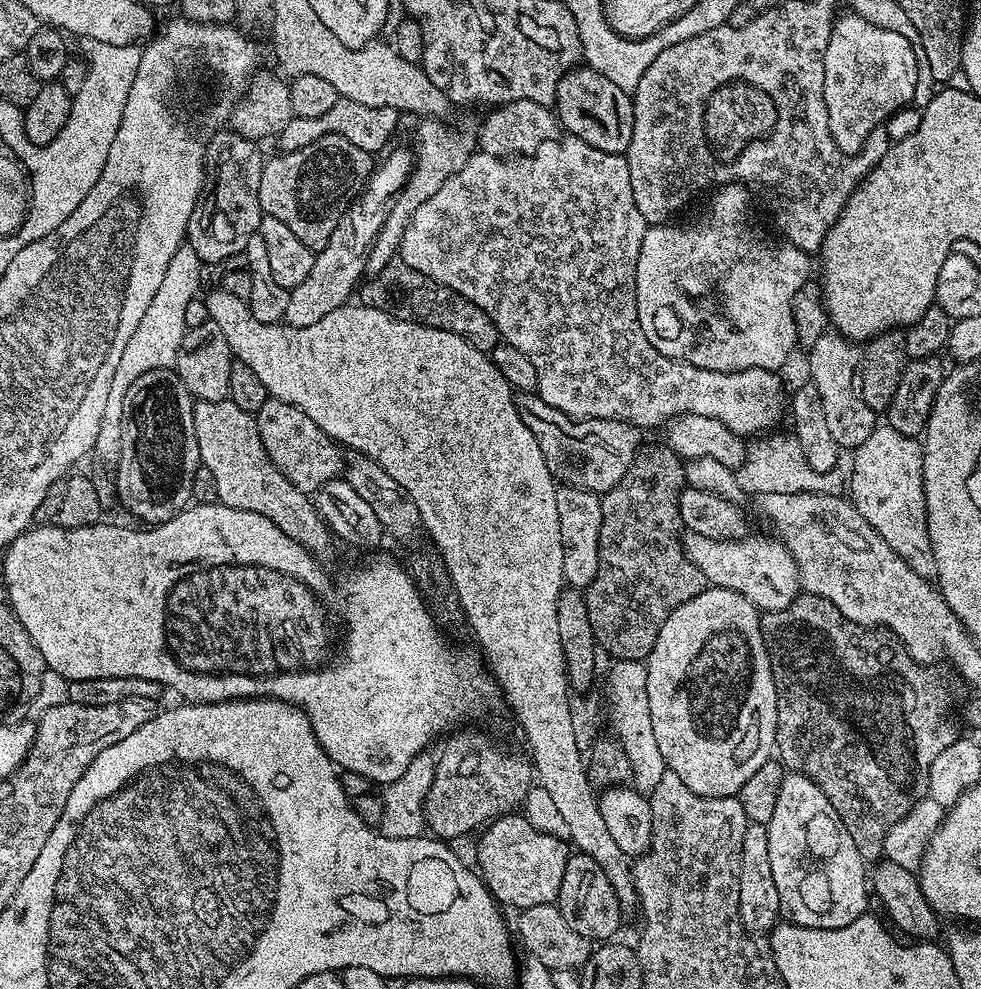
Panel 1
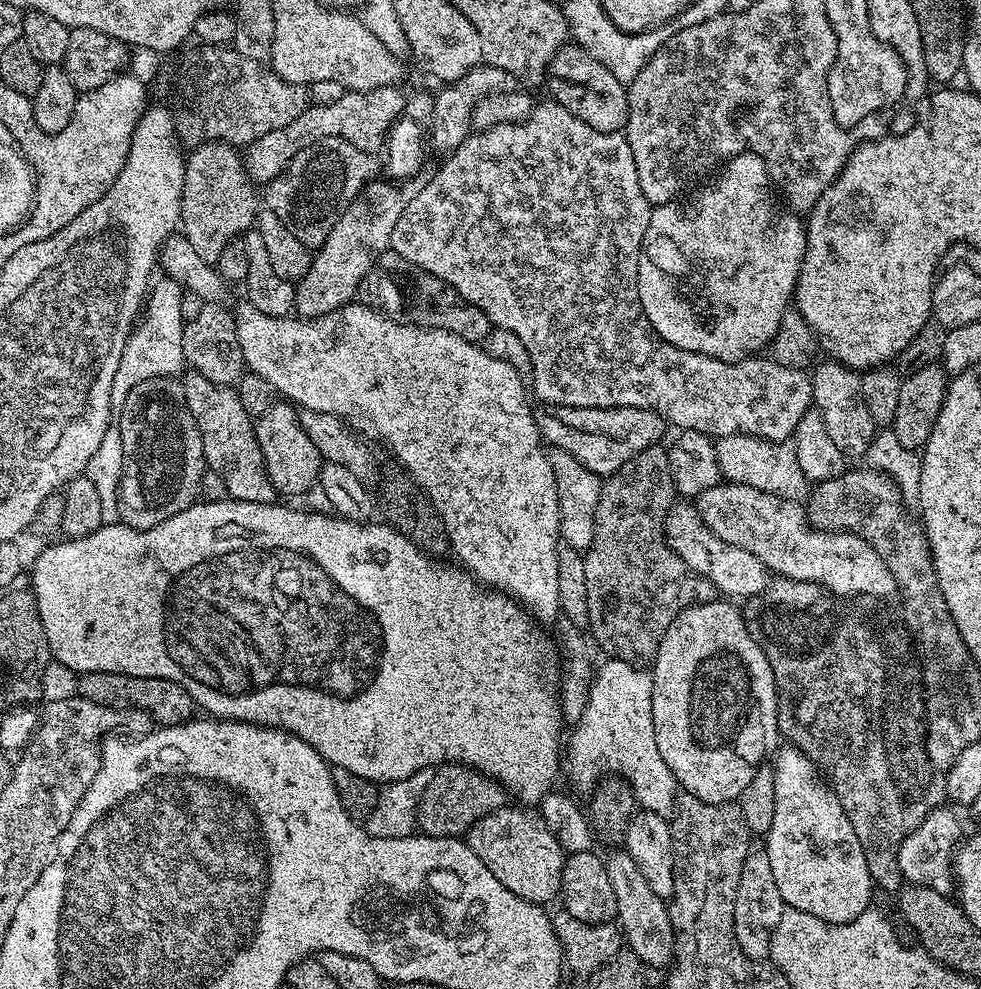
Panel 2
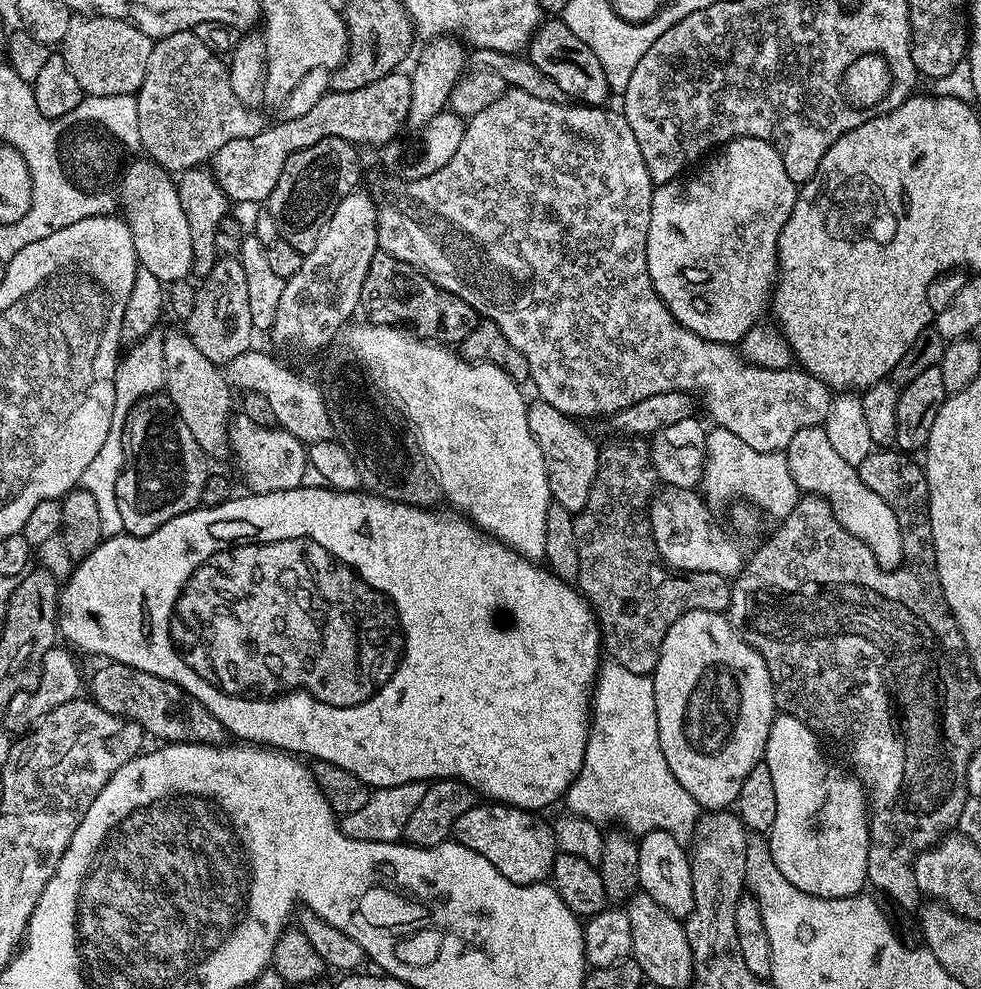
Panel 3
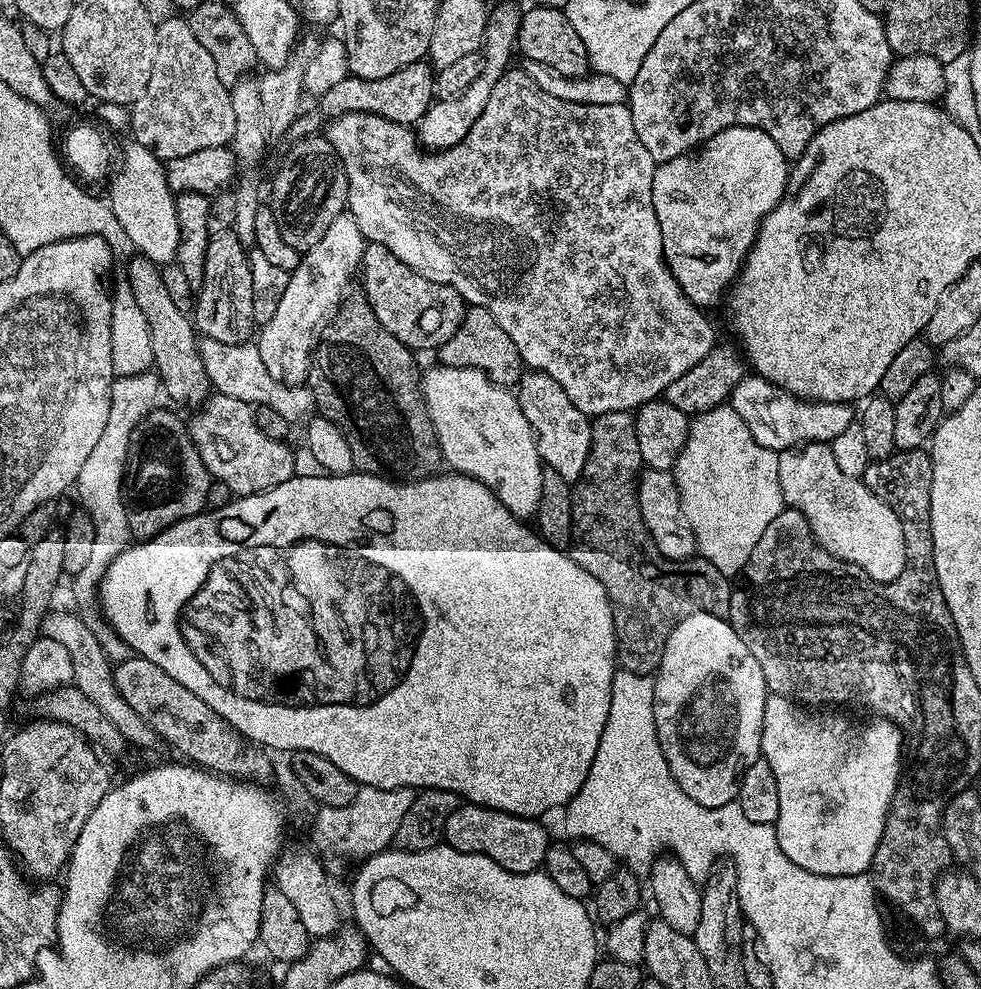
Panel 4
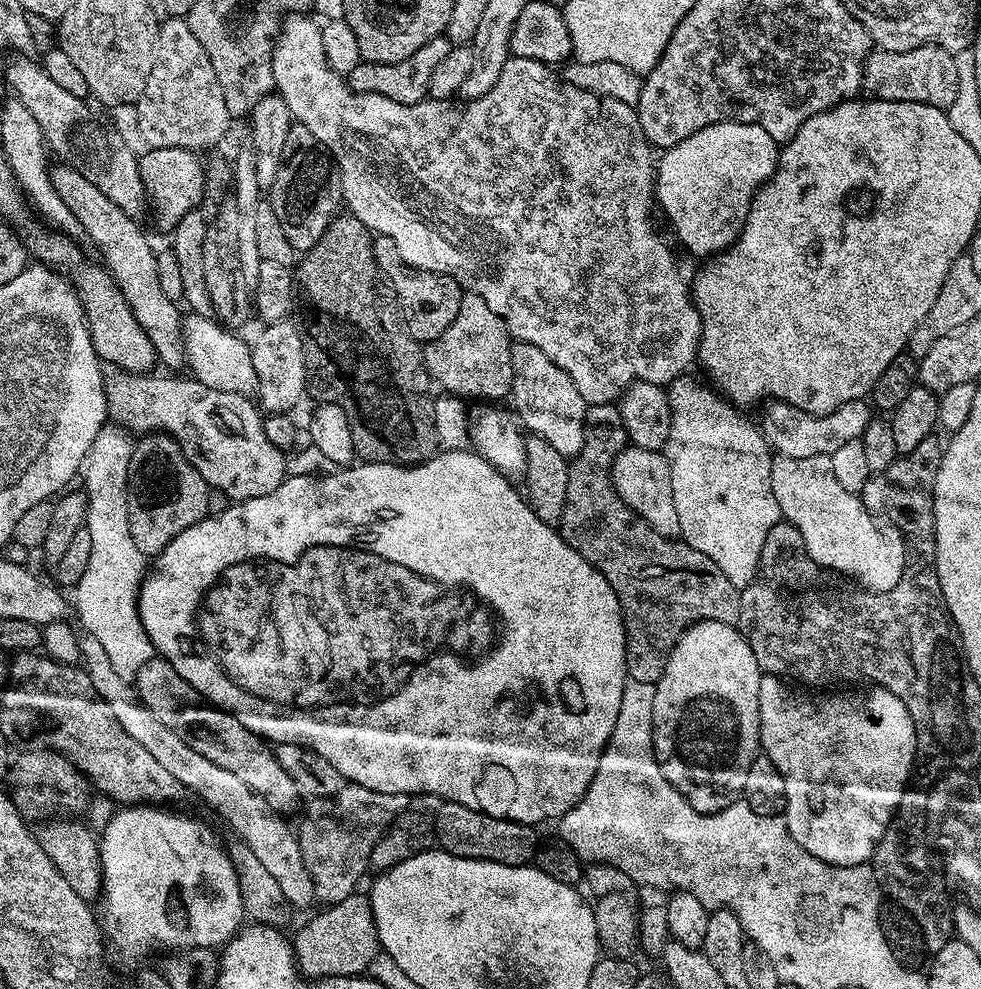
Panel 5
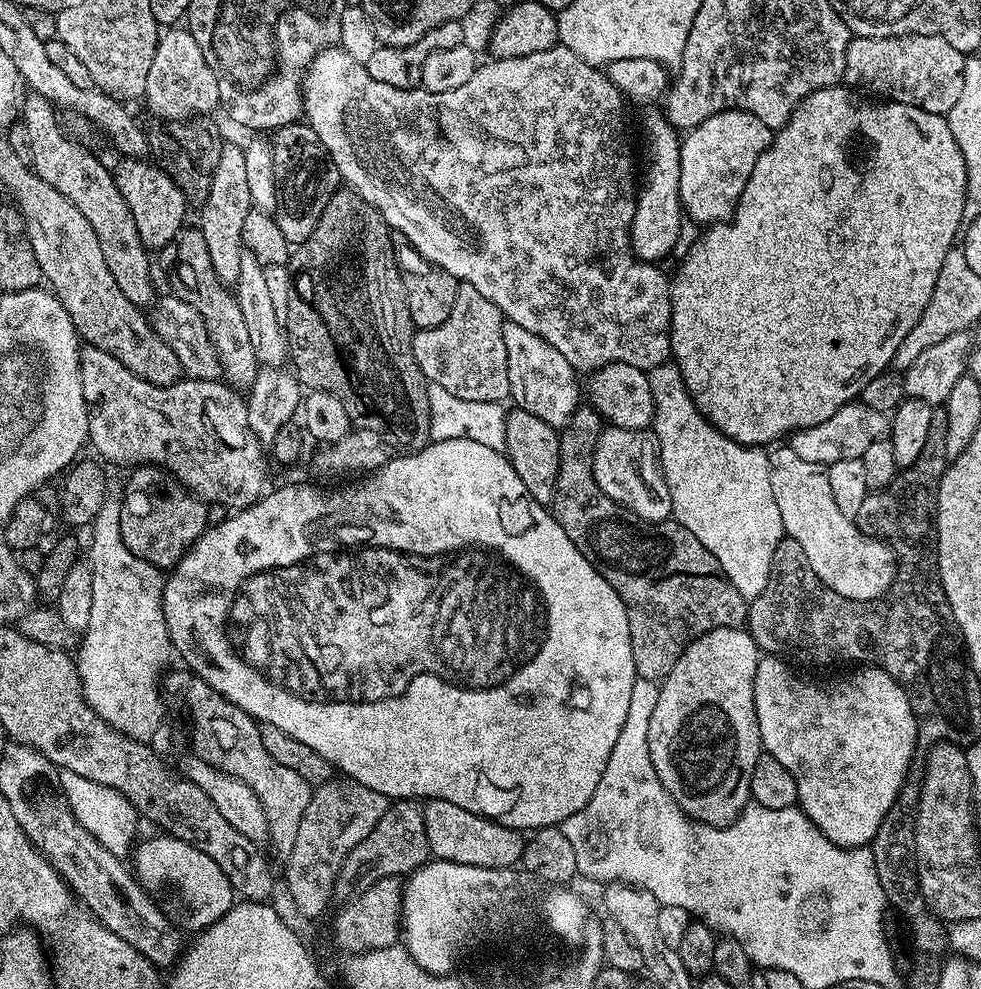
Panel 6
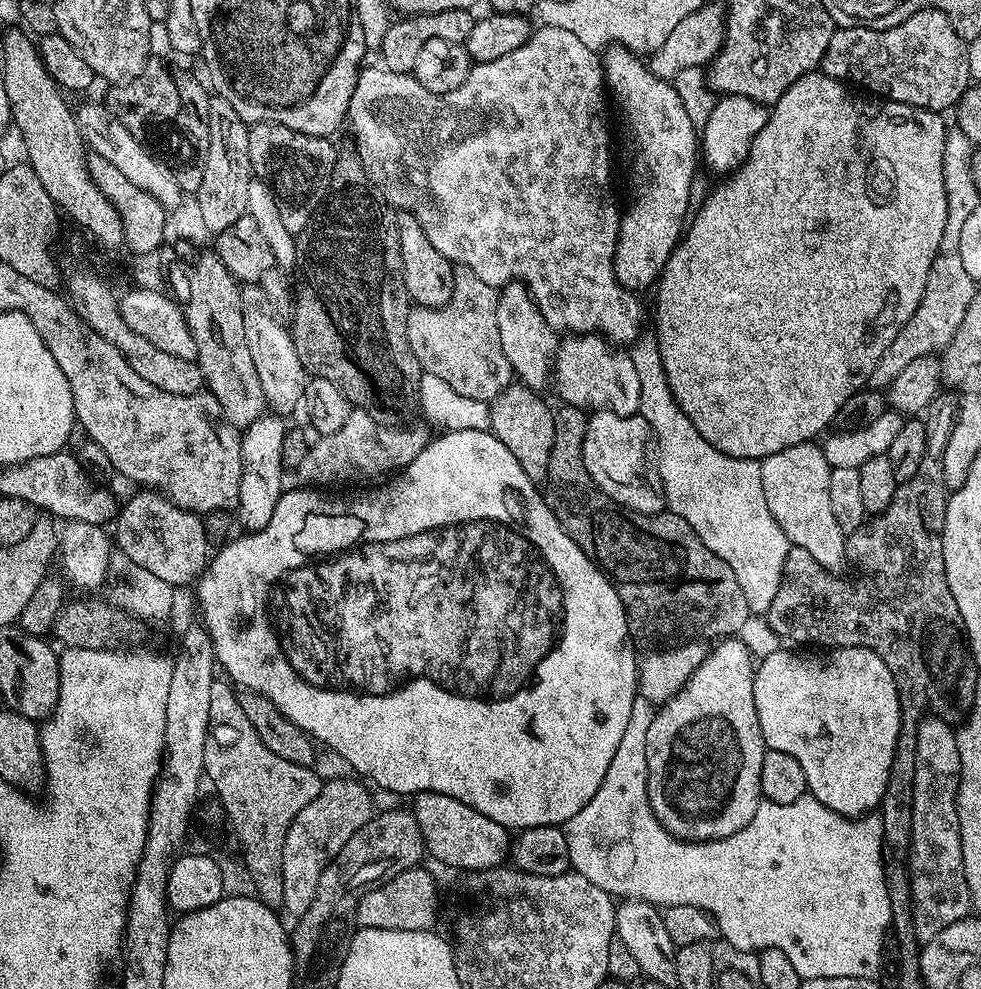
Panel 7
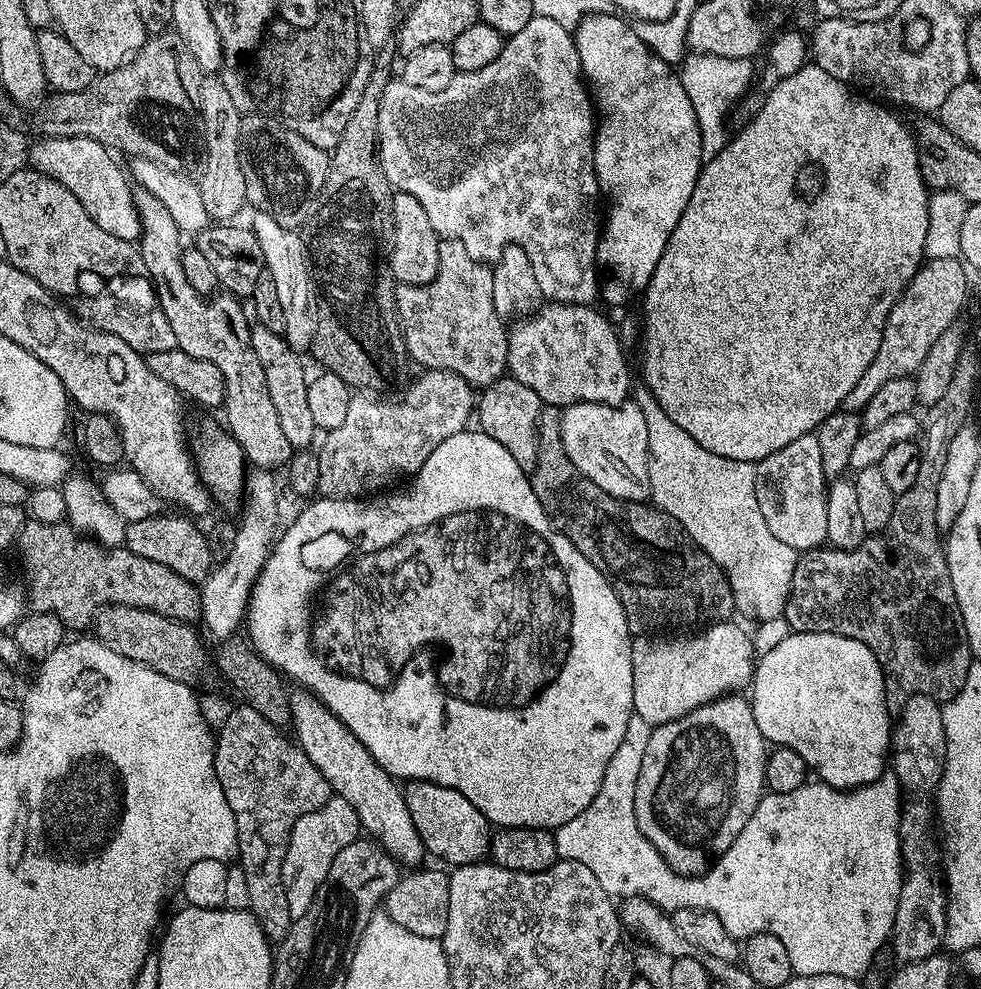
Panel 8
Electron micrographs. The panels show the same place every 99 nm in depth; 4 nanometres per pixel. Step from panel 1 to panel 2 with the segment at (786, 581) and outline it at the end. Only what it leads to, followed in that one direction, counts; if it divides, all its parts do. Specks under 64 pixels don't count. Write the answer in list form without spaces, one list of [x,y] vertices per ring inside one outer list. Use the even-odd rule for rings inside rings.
[[[677,502],[672,505],[672,509],[666,514],[664,519],[664,539],[686,562],[690,570],[697,572],[699,576],[704,576],[716,588],[717,593],[724,598],[736,598],[732,596],[744,596],[751,598],[760,595],[770,583],[770,573],[754,554],[742,550],[738,546],[730,546],[722,542],[712,531],[702,522],[699,512],[691,503],[683,504]]]

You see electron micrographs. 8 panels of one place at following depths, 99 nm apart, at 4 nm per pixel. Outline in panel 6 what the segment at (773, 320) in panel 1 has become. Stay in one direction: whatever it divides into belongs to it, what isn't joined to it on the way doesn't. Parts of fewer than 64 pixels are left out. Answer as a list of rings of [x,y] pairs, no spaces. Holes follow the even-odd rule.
[[[722,110],[706,118],[706,122],[687,129],[680,142],[678,174],[683,215],[699,226],[731,220],[738,198],[742,190],[746,190],[750,174],[754,174],[754,162],[772,145],[773,135],[773,129],[768,128],[766,122],[746,110]]]

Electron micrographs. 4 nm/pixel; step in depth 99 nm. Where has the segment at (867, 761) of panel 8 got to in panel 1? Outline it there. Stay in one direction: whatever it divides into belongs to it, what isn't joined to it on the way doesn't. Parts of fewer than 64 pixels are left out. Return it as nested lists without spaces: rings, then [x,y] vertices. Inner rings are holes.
[[[788,772],[785,775],[782,790],[778,792],[778,803],[774,806],[774,814],[767,826],[770,834],[770,870],[774,873],[774,886],[778,886],[780,911],[791,923],[806,928],[841,928],[850,926],[850,922],[854,922],[859,916],[863,916],[869,911],[870,876],[866,871],[866,861],[858,854],[858,846],[854,846],[854,838],[850,838],[850,834],[846,834],[846,826],[838,818],[838,810],[834,810],[834,806],[830,806],[830,798],[826,798],[826,794],[822,794],[822,790],[817,784],[810,782],[810,778],[797,772]]]

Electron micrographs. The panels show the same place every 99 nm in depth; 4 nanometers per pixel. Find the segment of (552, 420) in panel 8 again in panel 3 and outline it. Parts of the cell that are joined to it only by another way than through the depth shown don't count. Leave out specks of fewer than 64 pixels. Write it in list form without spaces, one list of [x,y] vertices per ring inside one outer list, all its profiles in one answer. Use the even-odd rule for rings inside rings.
[[[620,438],[617,444],[603,445],[598,474],[594,486],[590,486],[590,498],[586,498],[586,506],[574,516],[580,563],[578,588],[596,613],[603,651],[611,663],[626,666],[626,670],[643,676],[655,672],[662,642],[682,614],[694,610],[727,613],[732,597],[732,584],[725,577],[716,572],[678,572],[668,567],[658,554],[648,517],[648,505],[657,491],[658,477],[648,445],[649,441],[644,438]]]

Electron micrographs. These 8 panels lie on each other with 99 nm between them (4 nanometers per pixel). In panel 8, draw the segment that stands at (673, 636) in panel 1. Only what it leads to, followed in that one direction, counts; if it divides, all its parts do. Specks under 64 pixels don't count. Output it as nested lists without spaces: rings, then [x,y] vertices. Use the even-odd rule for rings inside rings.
[[[725,694],[719,699],[712,699],[706,704],[693,709],[677,720],[653,727],[650,734],[650,742],[646,742],[646,750],[642,754],[642,766],[638,770],[638,782],[634,786],[634,818],[638,818],[638,830],[646,834],[650,846],[662,854],[662,858],[681,876],[699,876],[701,872],[707,872],[710,865],[723,852],[730,850],[734,838],[742,834],[746,822],[750,822],[750,814],[758,806],[758,802],[766,794],[764,782],[764,762],[766,759],[766,741],[762,730],[758,730],[758,722],[754,722],[751,703],[742,698],[740,694]]]

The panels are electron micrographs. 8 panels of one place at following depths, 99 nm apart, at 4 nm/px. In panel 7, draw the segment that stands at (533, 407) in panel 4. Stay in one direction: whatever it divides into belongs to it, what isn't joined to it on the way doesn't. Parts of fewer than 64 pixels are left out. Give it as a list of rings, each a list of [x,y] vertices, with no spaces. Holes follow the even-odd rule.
[[[509,282],[499,289],[498,334],[502,337],[502,351],[506,353],[506,362],[510,362],[513,377],[525,388],[543,390],[548,388],[552,375],[552,361],[556,359],[558,334],[548,325],[546,318],[538,310],[534,298],[525,284]]]

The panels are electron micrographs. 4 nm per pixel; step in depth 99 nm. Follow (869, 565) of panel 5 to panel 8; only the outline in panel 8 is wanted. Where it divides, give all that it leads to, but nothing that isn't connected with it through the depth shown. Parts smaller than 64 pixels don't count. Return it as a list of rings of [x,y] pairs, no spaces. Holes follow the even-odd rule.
[[[815,434],[794,438],[794,442],[790,442],[790,446],[782,446],[782,450],[759,461],[756,464],[754,490],[758,498],[758,510],[762,510],[762,518],[766,518],[766,526],[770,526],[774,538],[786,542],[786,546],[796,549],[800,554],[821,547],[827,541],[826,498],[828,490],[822,470],[822,449],[818,447],[818,438]]]

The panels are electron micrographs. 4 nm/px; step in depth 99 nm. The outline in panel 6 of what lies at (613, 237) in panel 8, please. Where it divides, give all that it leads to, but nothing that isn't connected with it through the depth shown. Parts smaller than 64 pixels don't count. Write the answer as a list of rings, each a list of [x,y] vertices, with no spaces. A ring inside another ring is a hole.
[[[663,111],[648,112],[644,116],[644,188],[636,193],[636,209],[630,226],[630,242],[632,255],[638,260],[660,262],[660,259],[671,257],[672,247],[677,241],[679,222],[682,217],[680,191],[678,190],[678,174],[680,173],[681,133],[668,121]]]

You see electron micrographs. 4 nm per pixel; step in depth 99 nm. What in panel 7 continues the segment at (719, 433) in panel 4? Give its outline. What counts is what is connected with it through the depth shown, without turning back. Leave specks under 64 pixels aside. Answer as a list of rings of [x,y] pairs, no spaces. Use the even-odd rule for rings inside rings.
[[[641,331],[638,339],[632,341],[627,349],[627,354],[630,362],[634,362],[634,370],[638,370],[638,383],[642,390],[638,415],[646,418],[648,431],[654,441],[654,463],[664,487],[664,503],[667,511],[686,518],[694,534],[698,534],[698,538],[702,538],[702,542],[706,542],[706,546],[710,546],[710,550],[714,550],[714,554],[718,554],[718,558],[725,560],[730,570],[734,570],[734,578],[738,578],[738,586],[742,586],[742,594],[746,597],[749,613],[767,613],[770,602],[774,602],[774,594],[778,594],[782,566],[786,562],[790,545],[782,526],[778,526],[778,522],[766,506],[760,461],[722,454],[722,450],[710,446],[706,438],[702,438],[702,434],[694,430],[694,422],[690,422],[686,414],[682,414],[670,390],[662,356],[658,350],[658,342],[651,331]]]

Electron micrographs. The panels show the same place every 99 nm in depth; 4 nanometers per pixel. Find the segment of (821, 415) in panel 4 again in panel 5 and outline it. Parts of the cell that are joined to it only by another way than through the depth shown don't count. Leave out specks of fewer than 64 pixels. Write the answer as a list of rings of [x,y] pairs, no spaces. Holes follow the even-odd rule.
[[[864,400],[846,402],[846,406],[825,416],[815,416],[779,402],[769,403],[765,408],[768,409],[765,410],[764,417],[758,420],[764,438],[779,455],[790,458],[831,456],[834,450],[838,450],[838,446],[846,446],[846,442],[859,440],[874,418],[873,409]]]

